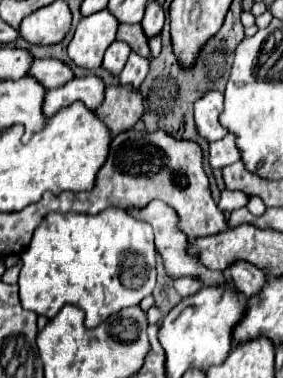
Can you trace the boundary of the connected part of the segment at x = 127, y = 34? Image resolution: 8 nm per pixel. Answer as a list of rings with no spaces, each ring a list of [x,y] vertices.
[[[120,24],[116,40],[128,42],[134,52],[138,52],[138,54],[144,56],[144,58],[150,58],[148,38],[146,38],[146,34],[144,34],[144,30],[142,30],[140,24]]]

